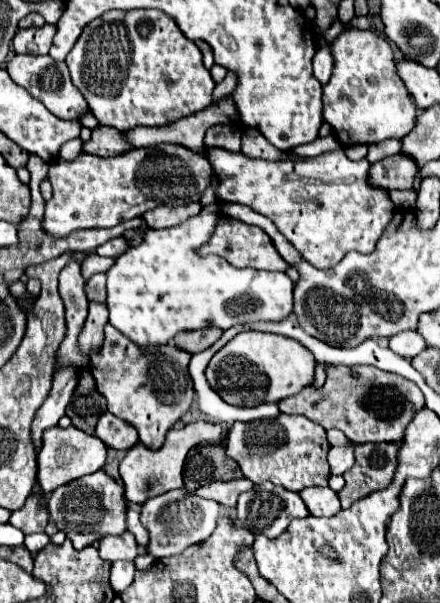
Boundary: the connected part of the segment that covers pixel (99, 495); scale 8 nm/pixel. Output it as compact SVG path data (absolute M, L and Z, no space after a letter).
M103 470L73 480L55 488L49 494L49 514L51 520L57 524L59 530L67 534L77 550L99 542L107 534L121 534L125 532L125 498L123 486L119 486L113 478L109 478Z

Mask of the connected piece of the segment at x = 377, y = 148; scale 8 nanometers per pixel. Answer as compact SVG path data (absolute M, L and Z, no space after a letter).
M388 139L377 144L371 144L368 146L367 160L373 164L373 162L379 162L381 158L399 153L400 150L401 140L397 139Z

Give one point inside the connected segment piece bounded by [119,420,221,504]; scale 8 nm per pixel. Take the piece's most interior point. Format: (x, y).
(146, 473)

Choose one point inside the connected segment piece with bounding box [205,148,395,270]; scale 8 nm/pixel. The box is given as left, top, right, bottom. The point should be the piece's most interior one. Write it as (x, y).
(324, 205)

